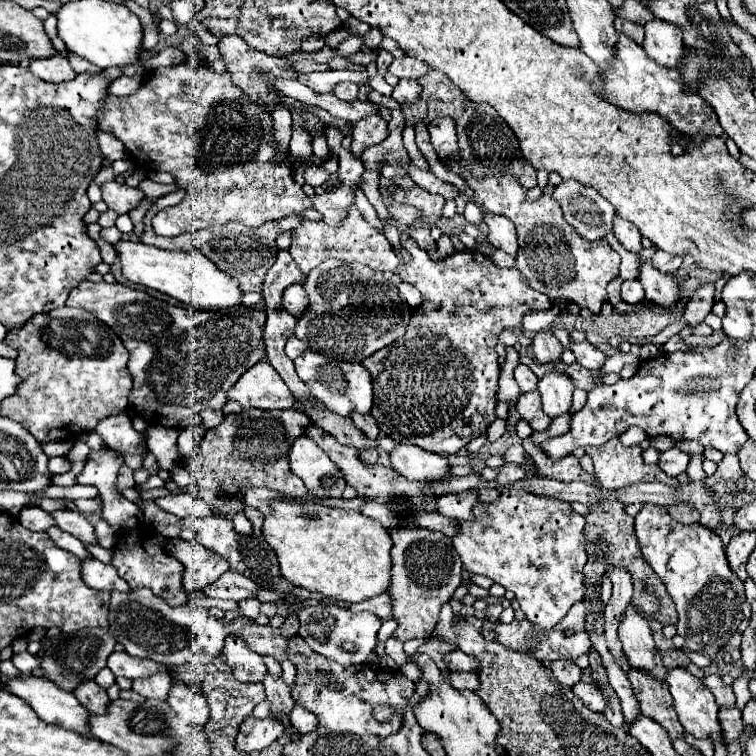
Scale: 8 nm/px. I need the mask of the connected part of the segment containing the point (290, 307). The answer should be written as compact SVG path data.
M294 284L294 286L286 288L282 302L284 302L284 308L286 308L292 316L296 316L296 318L300 318L300 316L306 312L308 304L310 304L310 300L306 298L306 290L304 290L302 284Z

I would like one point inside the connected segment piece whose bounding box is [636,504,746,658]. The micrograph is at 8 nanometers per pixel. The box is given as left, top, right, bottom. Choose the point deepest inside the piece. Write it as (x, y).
(690, 560)

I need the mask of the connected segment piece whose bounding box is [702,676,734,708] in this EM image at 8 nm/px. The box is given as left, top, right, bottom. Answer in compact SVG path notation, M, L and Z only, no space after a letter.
M706 676L702 682L704 682L704 684L708 686L708 690L714 694L716 704L718 704L720 708L722 708L722 706L734 706L732 686L726 686L720 676Z

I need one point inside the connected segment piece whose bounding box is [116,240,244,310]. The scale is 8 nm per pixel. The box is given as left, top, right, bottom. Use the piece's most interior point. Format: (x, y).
(187, 275)

